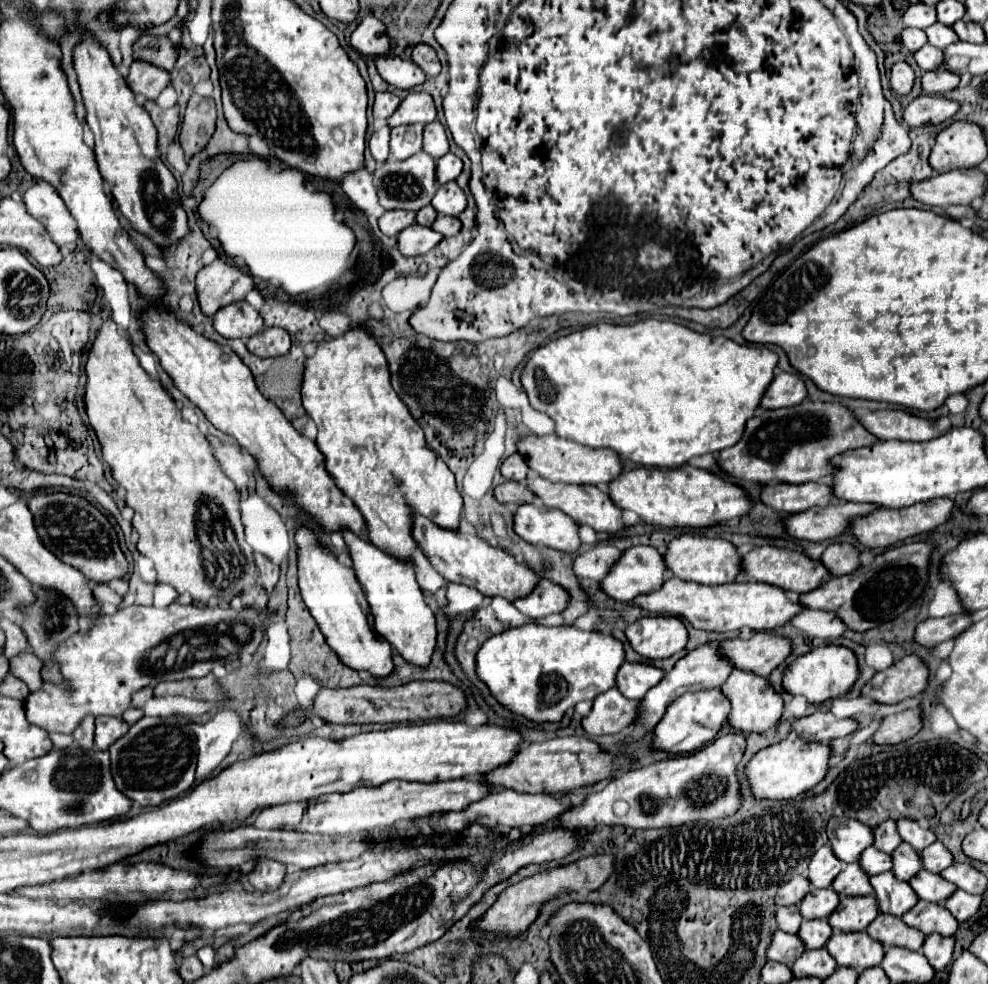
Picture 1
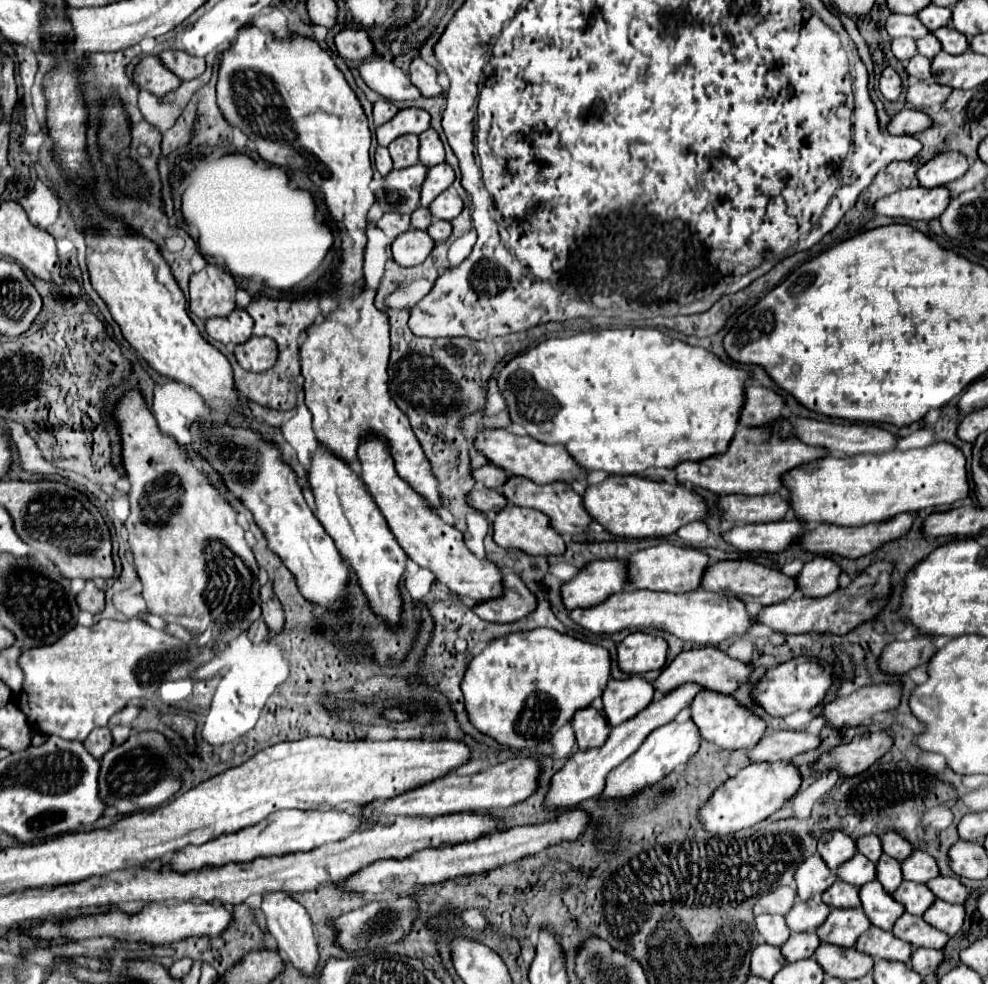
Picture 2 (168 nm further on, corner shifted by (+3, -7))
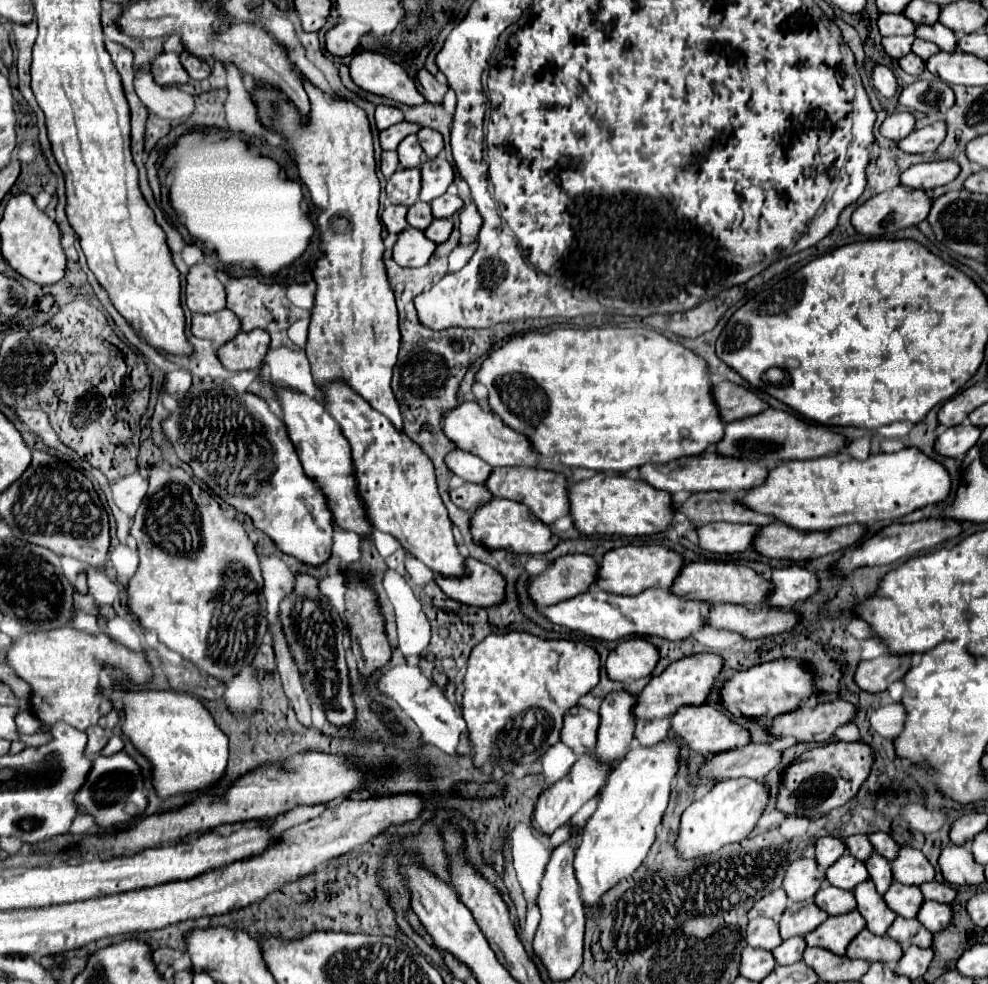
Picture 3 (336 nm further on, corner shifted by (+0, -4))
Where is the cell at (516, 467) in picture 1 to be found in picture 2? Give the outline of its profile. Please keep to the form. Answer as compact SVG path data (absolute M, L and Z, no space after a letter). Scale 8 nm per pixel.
M485 465L485 467L481 467L481 469L473 471L473 477L477 481L481 481L489 489L503 489L503 485L509 481L509 475L505 473L505 469L497 467L497 465Z

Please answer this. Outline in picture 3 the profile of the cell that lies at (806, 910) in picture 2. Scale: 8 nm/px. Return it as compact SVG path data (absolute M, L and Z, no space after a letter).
M814 900L790 904L778 922L780 936L782 936L782 940L788 940L792 936L804 936L804 934L812 932L818 924L822 924L824 918L828 918L828 914L820 912L820 908L816 908Z

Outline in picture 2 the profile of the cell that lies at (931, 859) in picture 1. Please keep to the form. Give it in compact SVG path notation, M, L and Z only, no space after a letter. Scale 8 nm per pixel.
M913 851L909 859L903 861L903 877L907 881L917 881L917 883L927 883L929 879L939 875L937 861L925 853L925 851Z

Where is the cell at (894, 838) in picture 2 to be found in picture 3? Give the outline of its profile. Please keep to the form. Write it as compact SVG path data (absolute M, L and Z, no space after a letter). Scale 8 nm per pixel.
M874 832L874 834L868 834L872 846L876 848L878 854L882 854L886 860L894 860L896 858L896 852L898 852L898 844L892 840L890 834L886 832Z

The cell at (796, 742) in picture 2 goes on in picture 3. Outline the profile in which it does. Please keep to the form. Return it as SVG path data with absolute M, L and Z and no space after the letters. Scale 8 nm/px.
M746 744L744 748L734 748L710 756L698 770L700 778L710 780L730 780L730 778L752 778L762 780L778 762L782 752L770 748L770 744Z

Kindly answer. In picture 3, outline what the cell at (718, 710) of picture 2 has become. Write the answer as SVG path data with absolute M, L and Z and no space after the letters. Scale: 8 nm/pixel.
M696 706L696 708L682 708L680 712L676 712L676 716L670 722L670 728L674 732L674 736L680 738L680 742L688 744L688 748L692 752L698 752L702 756L710 754L718 754L718 752L726 752L726 750L734 750L740 746L746 746L750 742L750 734L748 730L744 730L742 726L734 724L726 714L714 710L712 706Z

